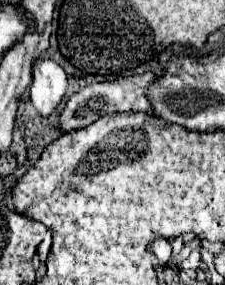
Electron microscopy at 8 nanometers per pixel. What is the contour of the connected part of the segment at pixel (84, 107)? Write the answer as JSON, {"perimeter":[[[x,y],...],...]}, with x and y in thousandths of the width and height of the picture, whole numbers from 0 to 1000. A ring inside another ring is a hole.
{"perimeter":[[[649,253],[631,267],[596,267],[596,274],[551,274],[551,281],[498,281],[498,288],[453,288],[453,295],[400,295],[382,309],[364,309],[347,330],[311,337],[267,428],[276,428],[276,456],[311,463],[338,449],[373,449],[409,428],[427,428],[444,407],[471,400],[524,400],[524,393],[667,393],[667,351],[658,351],[658,309],[684,281],[702,281],[711,260],[693,253]]]}

